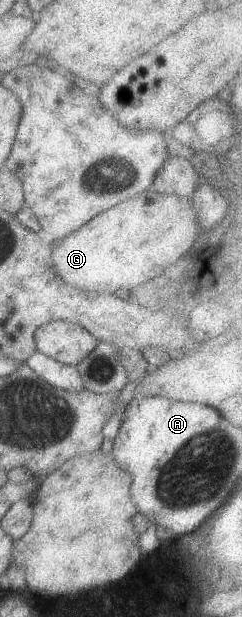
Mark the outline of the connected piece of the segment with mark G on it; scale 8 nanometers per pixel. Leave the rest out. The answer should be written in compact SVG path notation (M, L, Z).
M143 191L81 225L63 239L50 240L50 265L67 286L82 291L113 293L119 287L133 289L175 263L195 241L197 225L190 201L177 195Z

